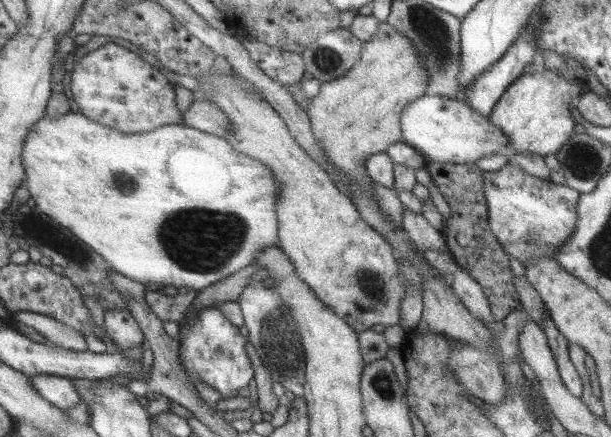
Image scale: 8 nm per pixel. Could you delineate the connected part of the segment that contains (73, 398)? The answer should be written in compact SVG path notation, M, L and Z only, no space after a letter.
M37 375L30 376L32 385L38 389L38 393L64 411L72 410L82 402L80 390L74 384L71 377L62 377L60 375Z

